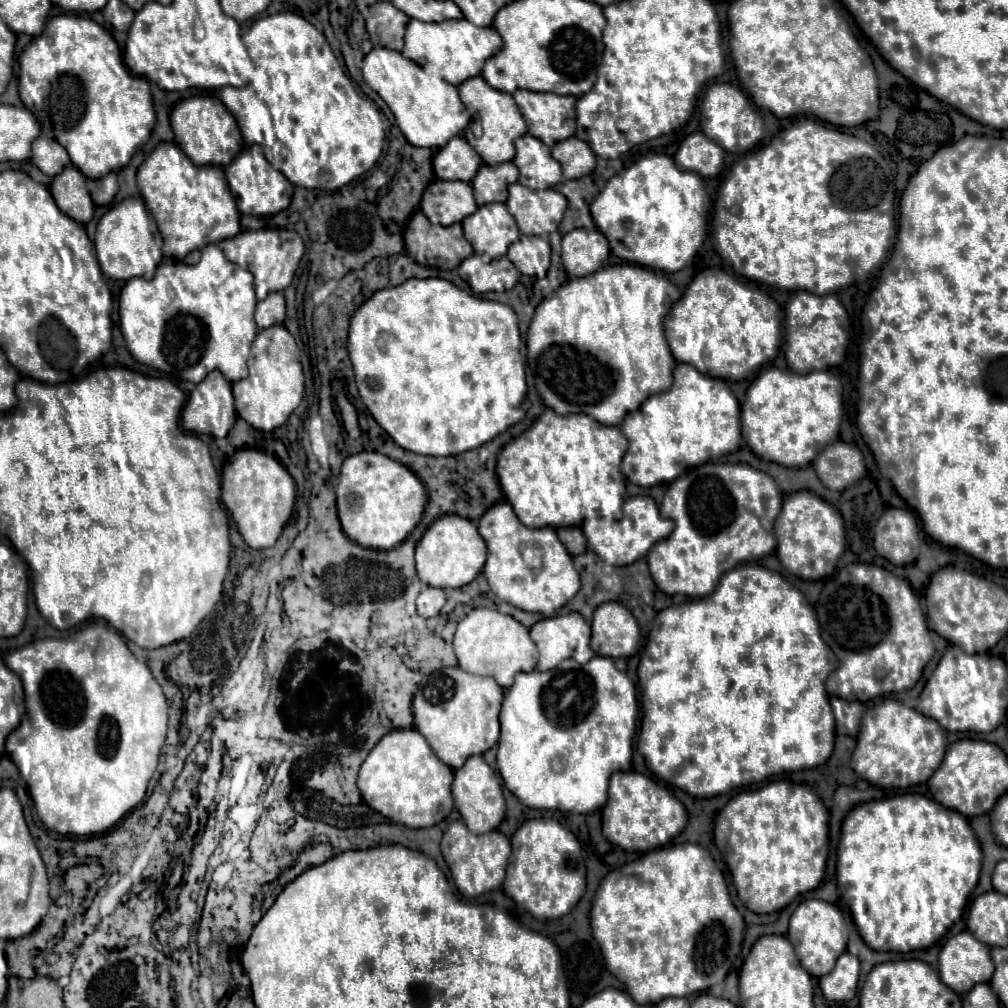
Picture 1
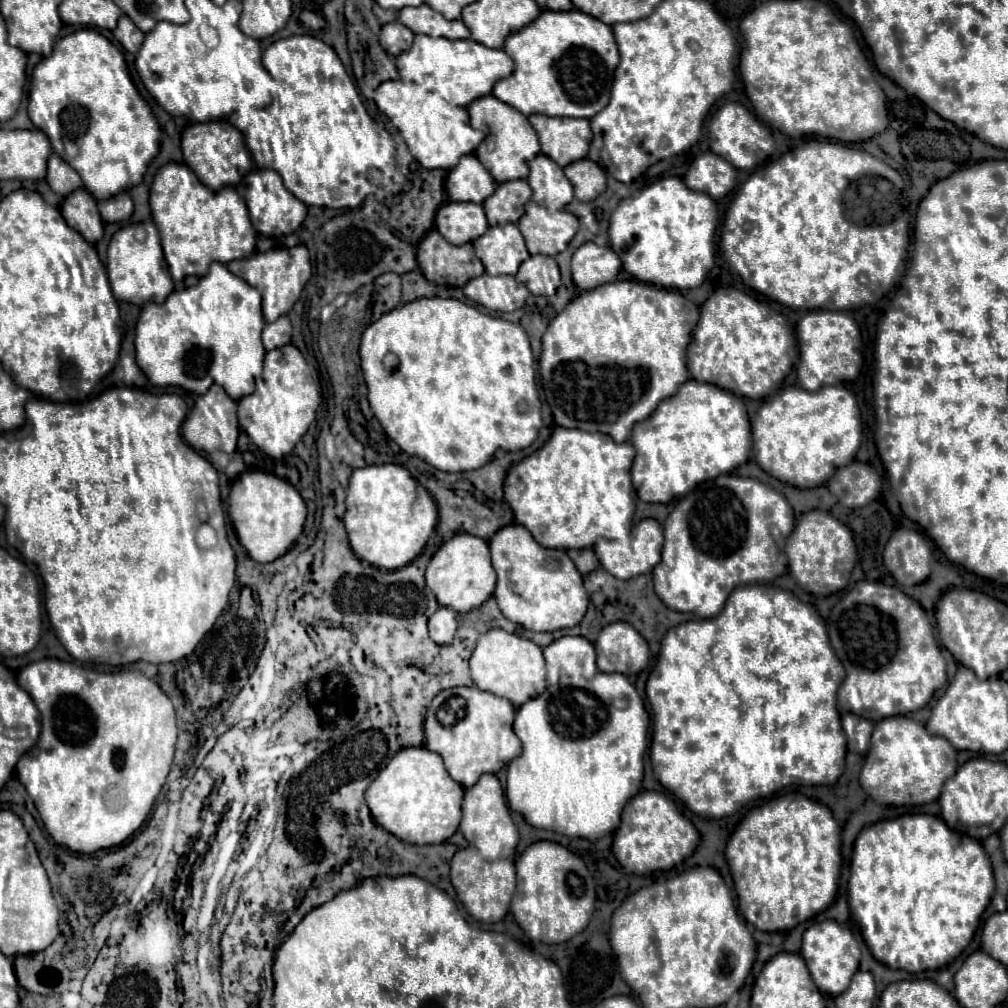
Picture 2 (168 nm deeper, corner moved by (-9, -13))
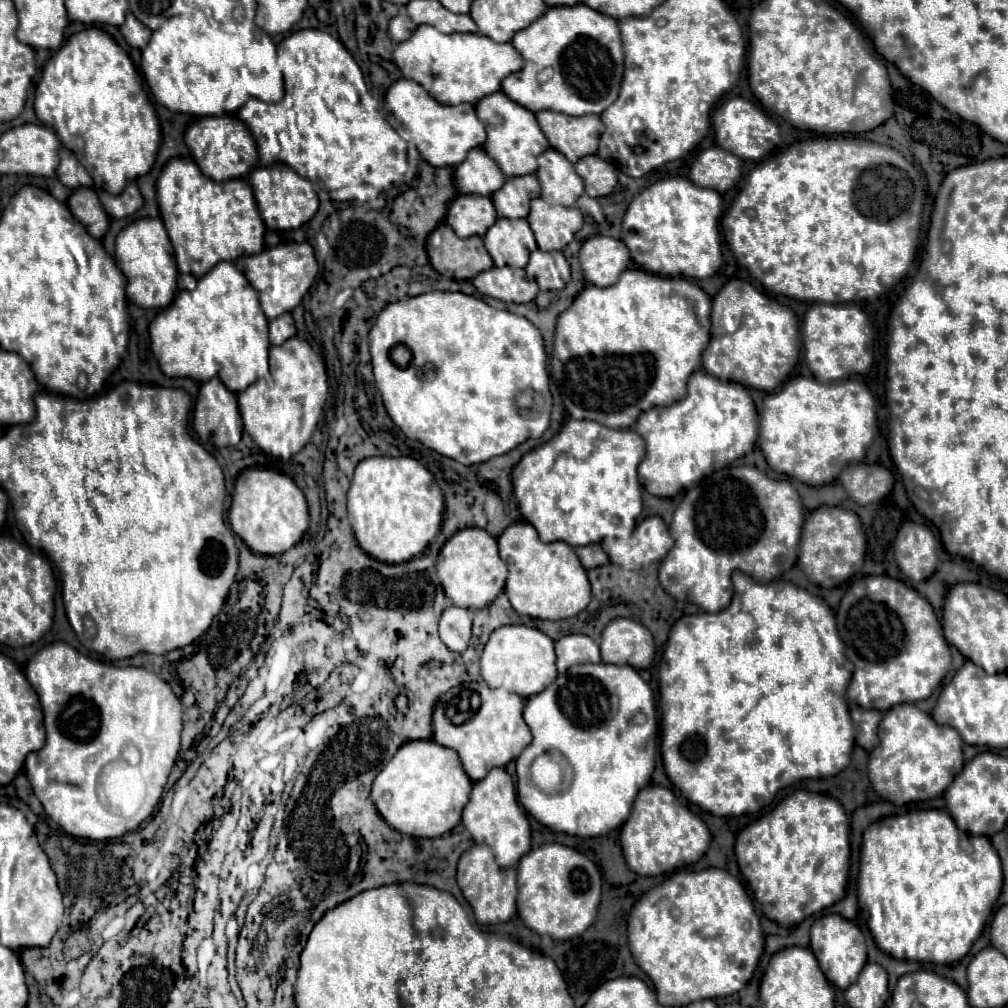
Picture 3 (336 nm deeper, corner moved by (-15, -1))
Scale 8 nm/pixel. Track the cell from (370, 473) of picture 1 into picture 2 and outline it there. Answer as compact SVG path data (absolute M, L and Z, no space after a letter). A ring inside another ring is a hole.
M367 465L351 475L343 523L355 555L379 569L391 571L411 563L421 553L437 525L437 505L405 467Z

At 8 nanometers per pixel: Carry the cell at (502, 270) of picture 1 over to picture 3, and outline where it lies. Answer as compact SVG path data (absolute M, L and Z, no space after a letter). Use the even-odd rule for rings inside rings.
M511 267L487 269L473 279L473 285L481 295L505 303L531 303L539 293L537 283L525 275L525 269Z

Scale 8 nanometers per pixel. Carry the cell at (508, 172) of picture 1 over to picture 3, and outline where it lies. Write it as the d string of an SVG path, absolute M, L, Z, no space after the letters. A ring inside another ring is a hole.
M535 175L511 177L505 181L503 189L499 189L491 195L497 215L507 217L507 219L527 217L529 203L535 197L539 197L539 181Z

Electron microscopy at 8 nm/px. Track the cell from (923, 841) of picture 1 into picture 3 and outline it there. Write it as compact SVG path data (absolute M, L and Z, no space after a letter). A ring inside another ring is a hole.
M927 809L891 815L871 823L863 833L857 881L859 905L869 911L869 929L881 951L903 961L951 965L961 961L983 933L993 903L1003 887L997 851L987 837L973 837L957 829L947 811Z

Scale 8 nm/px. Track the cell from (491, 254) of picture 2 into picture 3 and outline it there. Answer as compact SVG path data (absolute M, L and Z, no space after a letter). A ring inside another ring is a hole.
M497 219L497 223L485 233L483 239L495 267L525 267L529 261L529 255L537 249L537 243L527 219Z

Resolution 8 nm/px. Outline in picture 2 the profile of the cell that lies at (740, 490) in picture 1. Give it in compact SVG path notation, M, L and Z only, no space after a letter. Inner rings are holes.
M721 475L705 483L679 501L665 521L663 561L653 569L655 593L671 609L715 617L737 585L769 583L787 571L785 539L793 523L787 499L759 479Z

